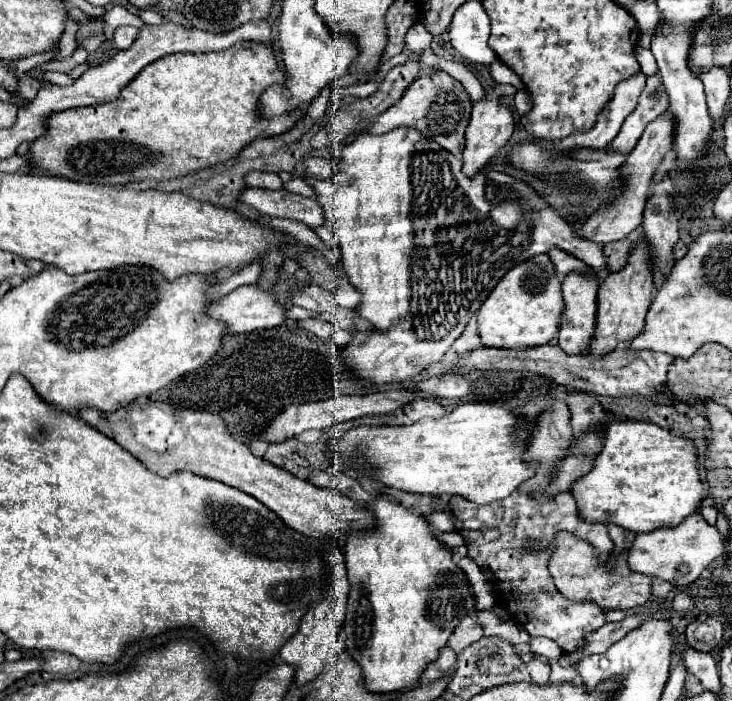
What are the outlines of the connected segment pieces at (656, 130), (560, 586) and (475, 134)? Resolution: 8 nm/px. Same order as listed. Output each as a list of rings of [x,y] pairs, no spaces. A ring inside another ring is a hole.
[[[664,113],[646,125],[638,145],[628,155],[628,161],[622,167],[622,175],[626,179],[626,191],[618,199],[614,199],[610,207],[602,207],[584,225],[580,225],[576,229],[578,237],[606,245],[606,243],[624,239],[628,233],[632,233],[642,223],[642,211],[646,205],[646,193],[648,193],[648,187],[652,183],[652,175],[656,173],[656,167],[662,163],[664,155],[672,149],[674,133],[676,133],[676,127],[674,127],[674,117],[670,113]]]
[[[566,531],[558,532],[554,537],[554,557],[550,561],[550,573],[556,583],[556,589],[570,601],[590,601],[596,603],[600,609],[634,609],[644,605],[650,599],[652,577],[638,575],[630,571],[626,563],[626,553],[620,555],[616,561],[610,557],[606,563],[598,563],[594,548],[588,542],[578,539]],[[614,565],[610,571],[608,567]]]
[[[496,83],[492,89],[486,89],[486,97],[478,103],[474,103],[472,107],[472,117],[470,123],[466,127],[466,147],[464,147],[464,173],[466,175],[474,175],[478,171],[482,171],[490,159],[508,143],[508,139],[514,133],[514,117],[512,111],[500,101],[506,95],[514,95],[518,89],[512,85],[500,85]]]

